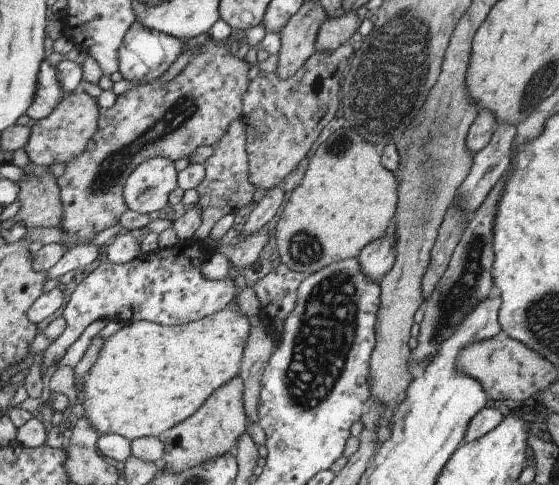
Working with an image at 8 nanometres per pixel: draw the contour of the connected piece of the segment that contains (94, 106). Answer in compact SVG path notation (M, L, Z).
M86 92L64 96L56 107L53 107L50 115L37 120L30 128L28 143L25 145L29 161L40 167L49 167L56 162L68 163L85 150L98 129L101 113L97 100Z

